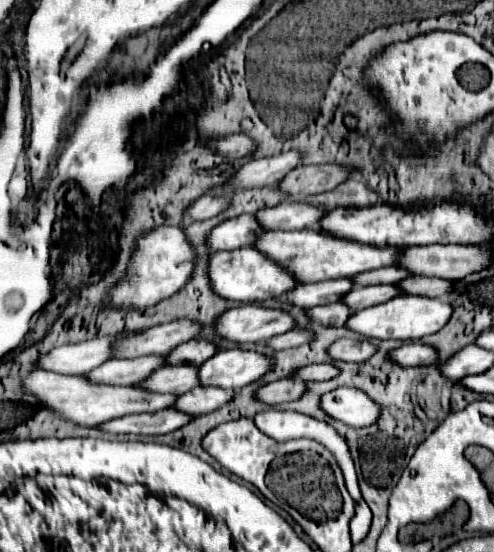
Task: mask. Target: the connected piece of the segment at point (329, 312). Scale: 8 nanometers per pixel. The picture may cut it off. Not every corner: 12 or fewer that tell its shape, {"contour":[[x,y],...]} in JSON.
{"contour":[[328,303],[306,309],[322,327],[342,327],[350,307]]}

